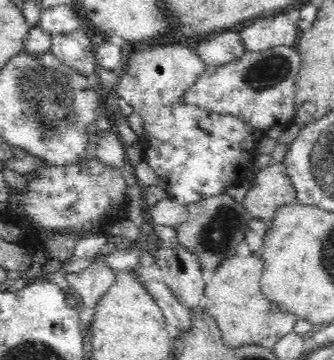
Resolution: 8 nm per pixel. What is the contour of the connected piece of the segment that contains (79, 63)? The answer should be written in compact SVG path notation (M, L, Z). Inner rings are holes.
M83 29L52 37L51 53L59 62L71 67L79 74L95 80L95 47Z

